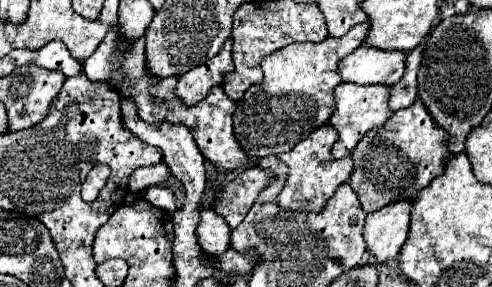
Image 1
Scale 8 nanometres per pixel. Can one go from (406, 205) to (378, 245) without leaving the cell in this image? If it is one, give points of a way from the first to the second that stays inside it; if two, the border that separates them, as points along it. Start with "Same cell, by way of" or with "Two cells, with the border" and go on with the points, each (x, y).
Same cell, by way of (388, 224)

